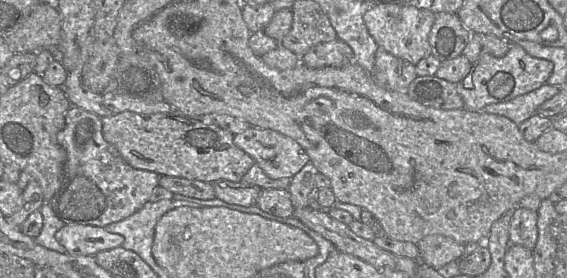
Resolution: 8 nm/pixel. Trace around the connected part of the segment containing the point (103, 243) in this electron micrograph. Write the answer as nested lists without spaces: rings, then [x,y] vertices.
[[[64,225],[55,238],[72,256],[95,256],[100,251],[120,247],[124,242],[122,235],[91,225]]]

